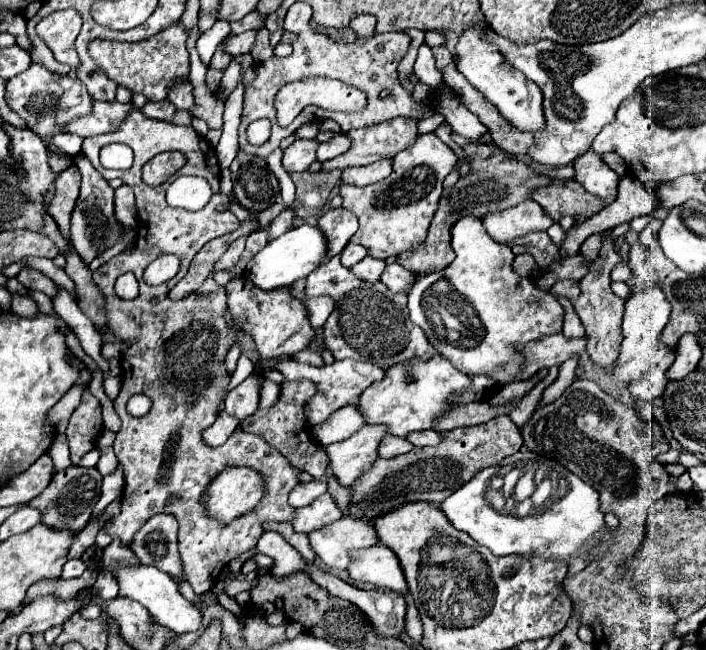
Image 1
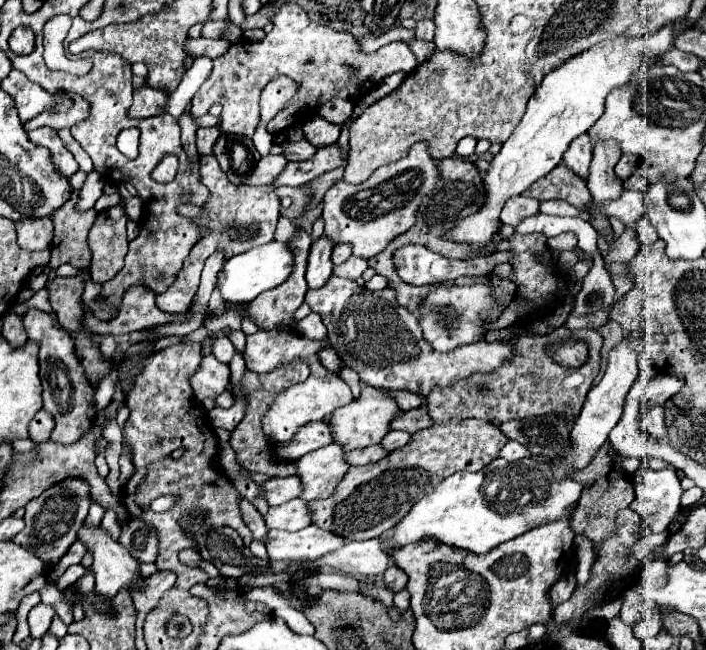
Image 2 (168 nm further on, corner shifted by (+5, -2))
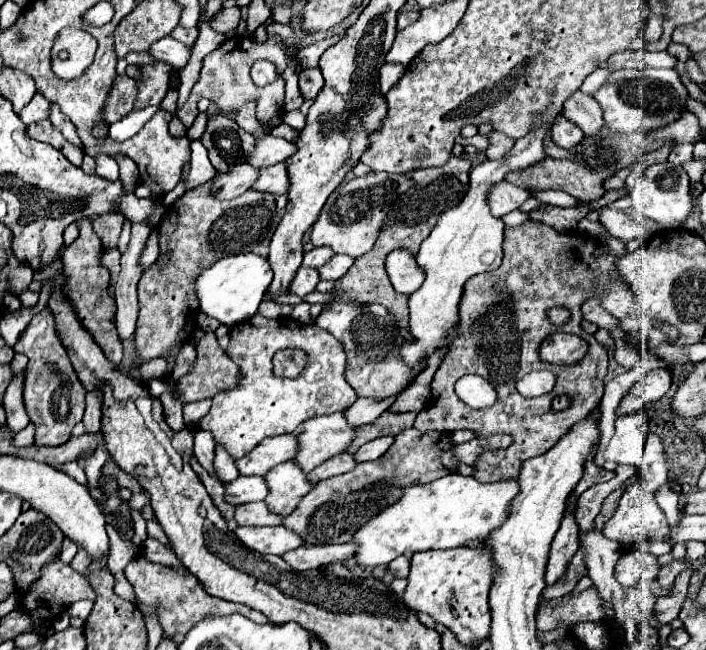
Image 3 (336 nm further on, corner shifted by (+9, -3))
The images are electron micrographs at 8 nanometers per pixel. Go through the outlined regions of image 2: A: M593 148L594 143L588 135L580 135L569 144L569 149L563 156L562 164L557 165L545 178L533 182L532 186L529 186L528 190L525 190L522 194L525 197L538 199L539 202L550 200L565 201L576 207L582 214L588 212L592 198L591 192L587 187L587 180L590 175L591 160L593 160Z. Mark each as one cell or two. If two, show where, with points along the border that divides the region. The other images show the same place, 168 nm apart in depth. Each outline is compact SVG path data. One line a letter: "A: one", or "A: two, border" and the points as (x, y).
A: two, border (562, 164), (574, 174), (586, 182)

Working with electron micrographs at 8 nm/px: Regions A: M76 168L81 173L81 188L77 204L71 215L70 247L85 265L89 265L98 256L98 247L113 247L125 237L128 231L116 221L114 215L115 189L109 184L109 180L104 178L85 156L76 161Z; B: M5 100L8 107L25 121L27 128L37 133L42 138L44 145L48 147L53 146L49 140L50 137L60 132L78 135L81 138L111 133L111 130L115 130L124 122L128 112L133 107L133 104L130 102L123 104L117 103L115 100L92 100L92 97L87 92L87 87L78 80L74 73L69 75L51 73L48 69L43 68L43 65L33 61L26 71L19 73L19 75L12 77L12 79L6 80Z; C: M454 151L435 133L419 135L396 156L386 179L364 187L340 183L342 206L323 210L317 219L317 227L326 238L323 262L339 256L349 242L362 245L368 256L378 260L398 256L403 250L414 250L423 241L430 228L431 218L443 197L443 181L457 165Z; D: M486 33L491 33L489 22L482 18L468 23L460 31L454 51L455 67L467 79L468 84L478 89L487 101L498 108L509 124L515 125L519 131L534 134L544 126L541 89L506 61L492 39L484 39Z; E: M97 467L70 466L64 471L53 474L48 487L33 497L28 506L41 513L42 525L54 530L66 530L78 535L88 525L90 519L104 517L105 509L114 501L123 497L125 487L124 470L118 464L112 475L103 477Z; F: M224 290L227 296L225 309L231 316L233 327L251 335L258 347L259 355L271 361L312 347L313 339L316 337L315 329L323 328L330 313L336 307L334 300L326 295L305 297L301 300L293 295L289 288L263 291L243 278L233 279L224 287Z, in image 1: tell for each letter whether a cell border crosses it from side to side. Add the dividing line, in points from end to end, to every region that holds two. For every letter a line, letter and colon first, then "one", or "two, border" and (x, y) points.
A: one
B: two, border (92, 100), (90, 110), (85, 114), (71, 118), (60, 129), (62, 131)
C: two, border (341, 207), (350, 211), (357, 219), (358, 225), (354, 234), (349, 239), (350, 241)
D: one
E: two, border (103, 477), (97, 500), (93, 504), (91, 518)
F: two, border (303, 300), (303, 306), (308, 313), (307, 317), (314, 329)

